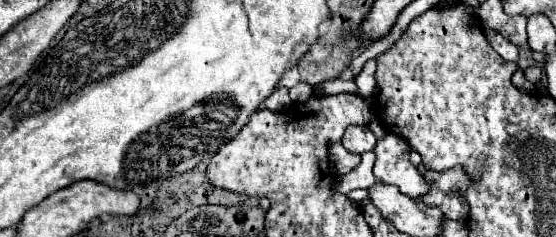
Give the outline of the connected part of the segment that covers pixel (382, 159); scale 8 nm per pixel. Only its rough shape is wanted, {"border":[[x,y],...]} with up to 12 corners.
{"border":[[395,133],[375,145],[375,177],[411,199],[429,183]]}

